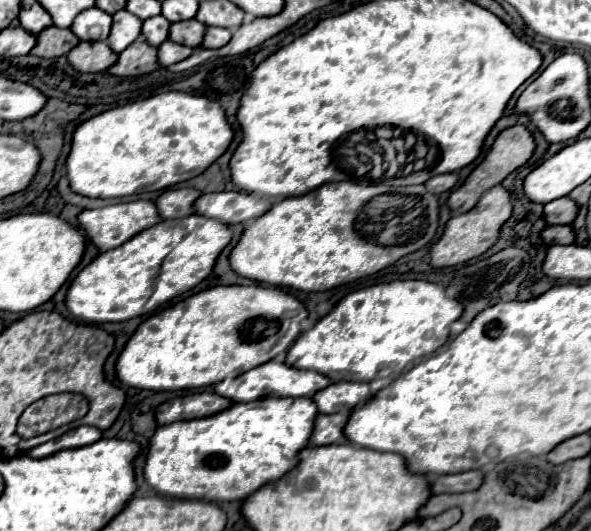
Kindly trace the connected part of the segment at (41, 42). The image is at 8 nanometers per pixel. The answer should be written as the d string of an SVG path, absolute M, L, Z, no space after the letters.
M50 26L38 34L38 44L32 48L32 54L38 58L58 58L68 54L78 42L80 40L70 30Z

